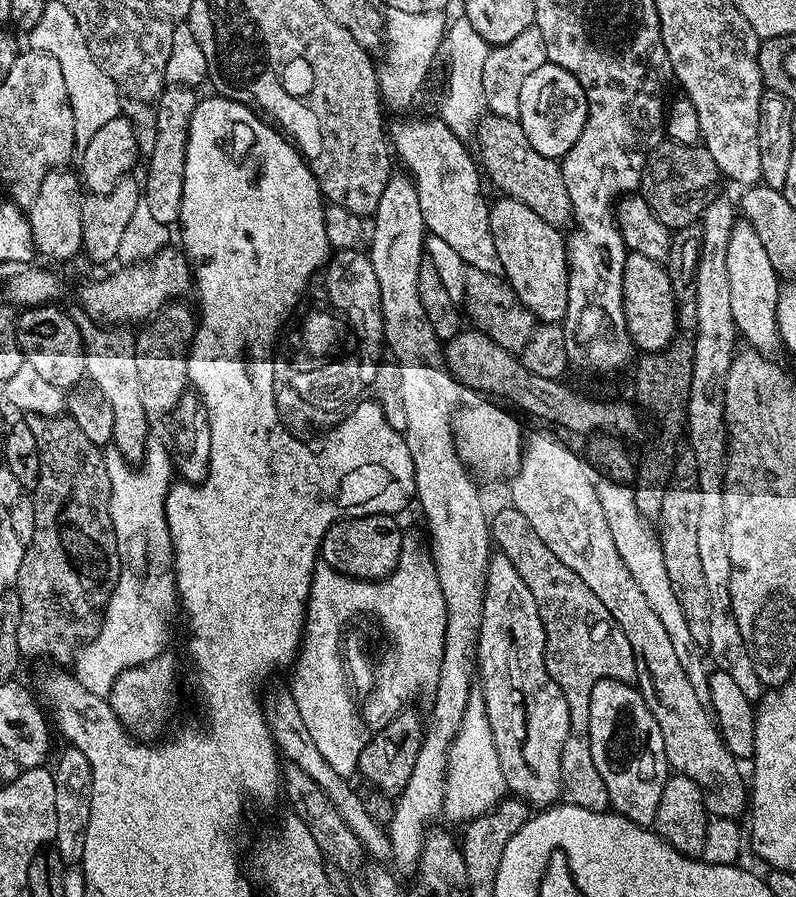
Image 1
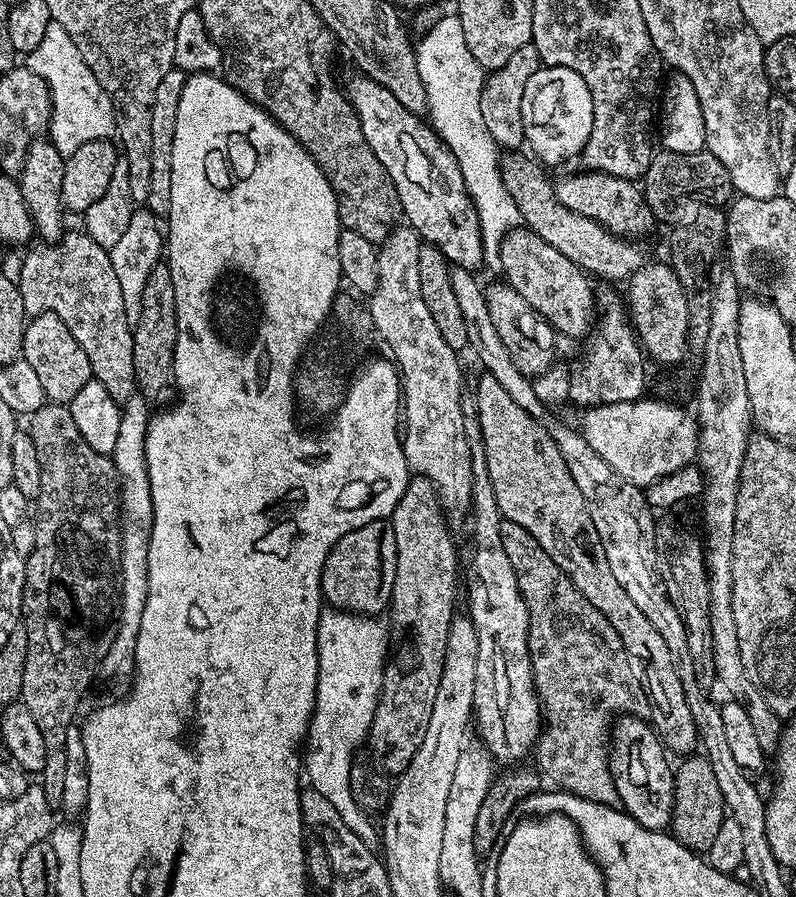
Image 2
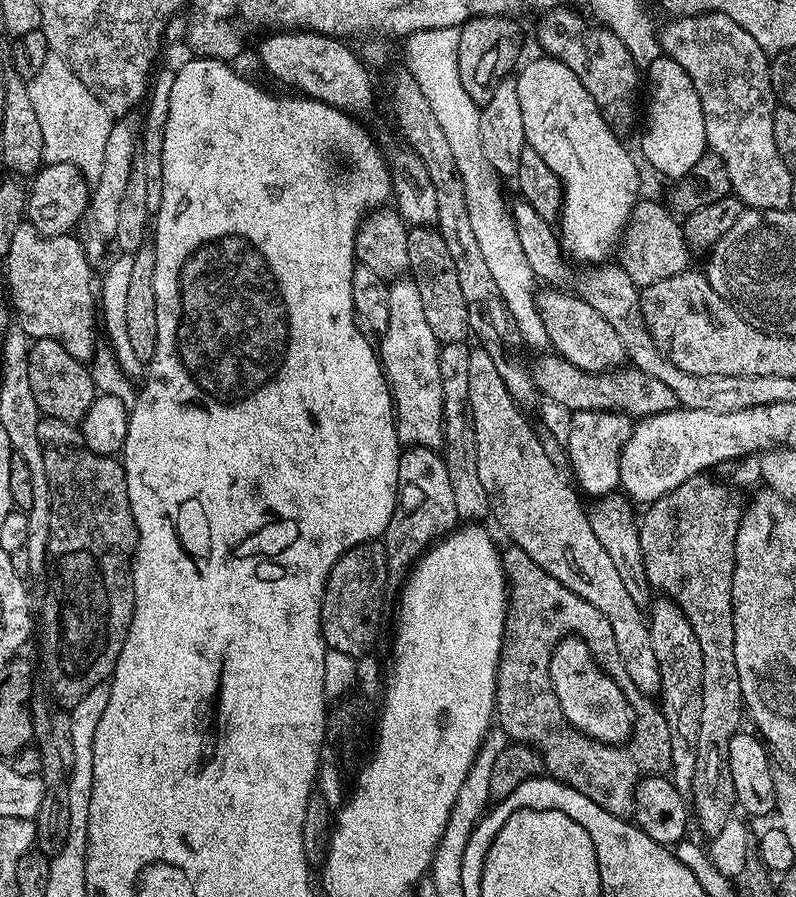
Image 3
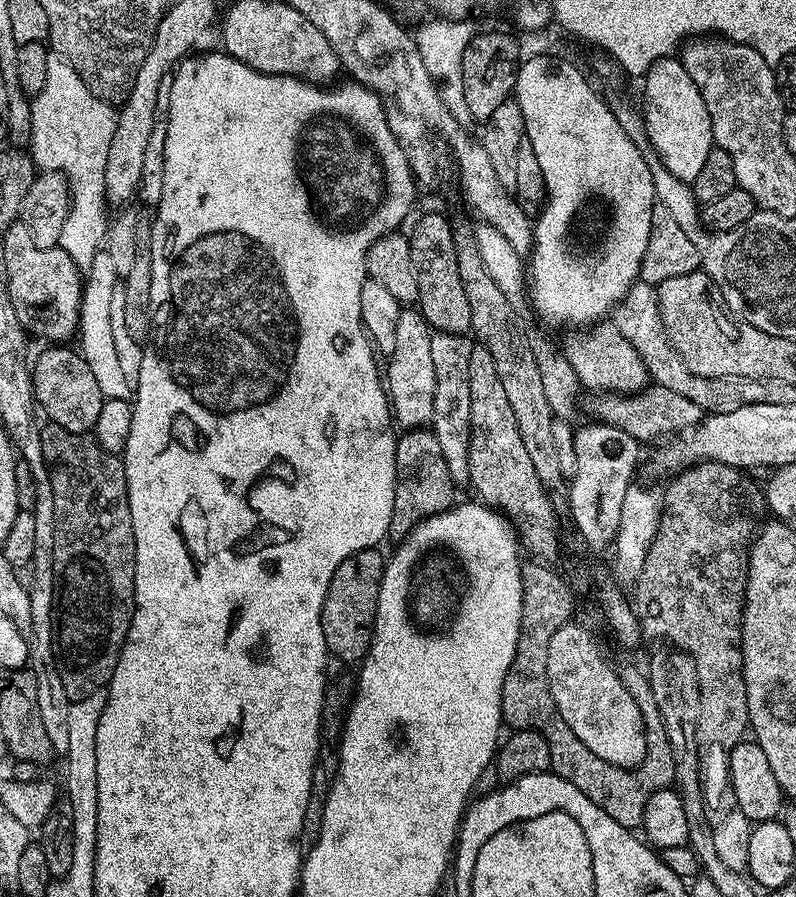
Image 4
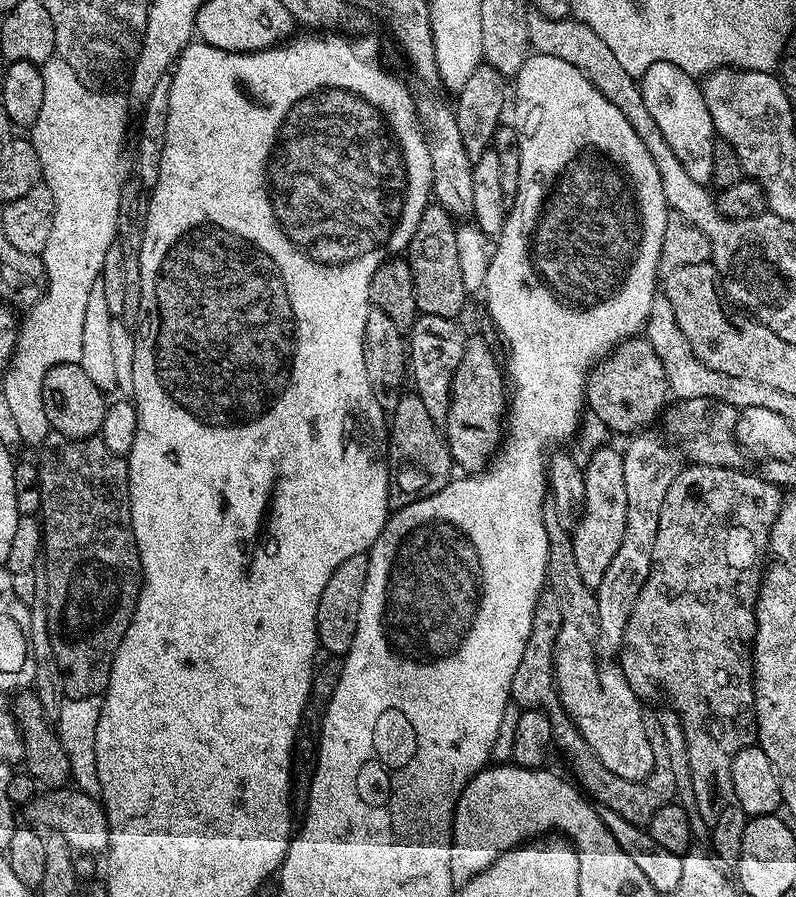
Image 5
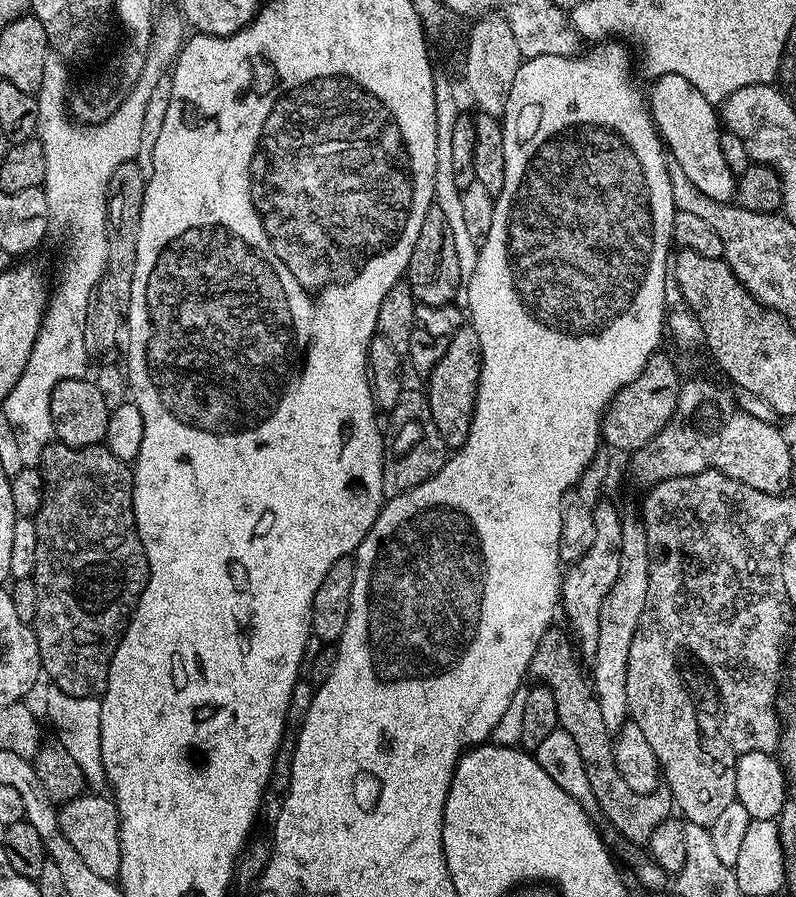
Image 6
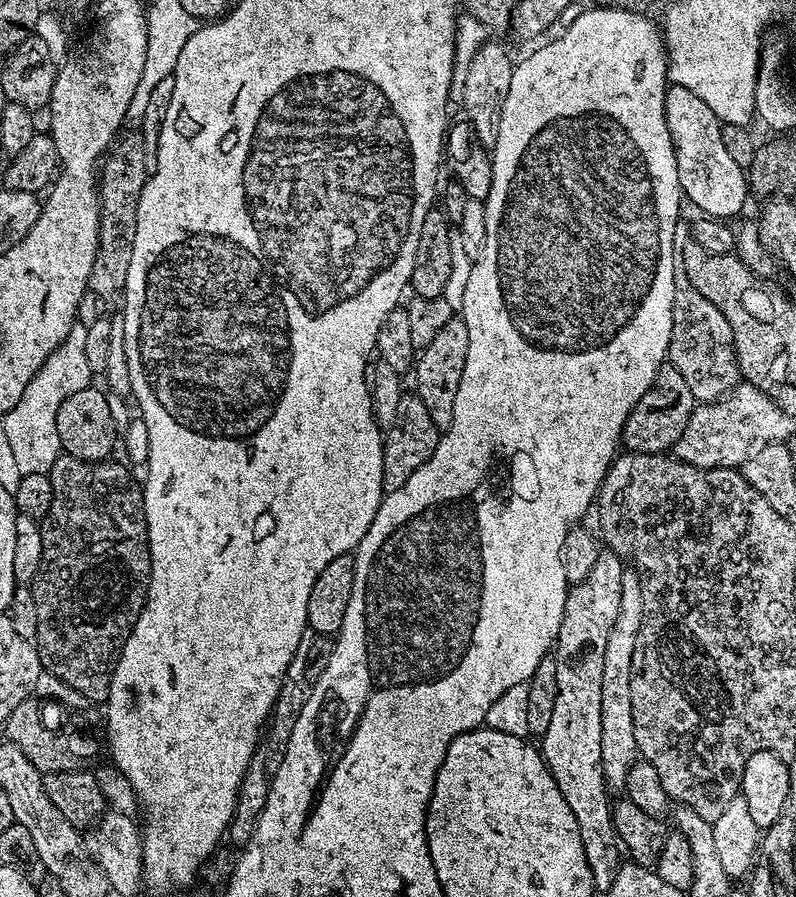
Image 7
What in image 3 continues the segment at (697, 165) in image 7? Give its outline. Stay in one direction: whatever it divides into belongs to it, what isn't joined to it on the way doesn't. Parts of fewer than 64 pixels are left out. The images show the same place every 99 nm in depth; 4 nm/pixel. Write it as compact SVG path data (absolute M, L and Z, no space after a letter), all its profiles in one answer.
M660 54L646 68L646 80L652 83L652 101L648 104L648 121L644 124L644 137L640 152L656 172L664 176L684 176L706 154L708 139L702 114L702 102L694 82L678 62Z

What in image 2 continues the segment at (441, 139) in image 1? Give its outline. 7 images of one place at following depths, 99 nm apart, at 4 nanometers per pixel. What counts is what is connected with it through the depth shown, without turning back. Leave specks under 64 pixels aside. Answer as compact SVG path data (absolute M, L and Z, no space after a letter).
M356 74L356 77L346 84L346 95L352 104L352 109L358 114L358 122L362 126L362 134L374 150L374 158L382 162L390 182L394 182L394 190L398 190L398 202L403 219L407 227L412 228L420 235L421 241L426 244L433 244L438 250L442 250L448 263L467 271L475 273L478 268L485 267L482 230L479 229L478 214L475 206L468 196L466 182L463 181L462 171L459 170L458 162L454 154L440 140L439 134L435 132L431 124L425 122L421 117L416 116L386 86L378 86L368 76Z

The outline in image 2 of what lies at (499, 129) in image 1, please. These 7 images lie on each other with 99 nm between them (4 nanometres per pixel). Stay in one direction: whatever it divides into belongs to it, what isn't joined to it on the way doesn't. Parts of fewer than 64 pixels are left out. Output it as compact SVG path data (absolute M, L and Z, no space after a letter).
M520 154L505 155L501 159L500 168L506 190L510 192L510 197L514 198L514 203L520 211L523 227L538 234L542 242L550 242L550 246L562 250L562 254L566 254L570 262L574 262L593 277L605 276L608 280L624 282L639 268L644 267L646 257L639 248L641 246L639 243L626 240L623 236L611 235L598 222L562 206L562 202L558 202L556 197L553 177L548 177L543 172L545 169L531 155L516 155Z

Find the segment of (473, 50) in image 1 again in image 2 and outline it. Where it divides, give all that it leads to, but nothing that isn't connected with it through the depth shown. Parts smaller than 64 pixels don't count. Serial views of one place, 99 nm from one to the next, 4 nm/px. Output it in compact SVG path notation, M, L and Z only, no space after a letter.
M449 14L437 19L416 44L418 76L427 96L427 117L440 140L450 149L462 171L468 196L478 214L482 230L485 265L493 270L500 267L500 246L508 233L521 225L520 211L510 197L501 178L500 149L490 137L483 121L481 92L486 73L474 62L473 54L465 44L465 34L459 16Z

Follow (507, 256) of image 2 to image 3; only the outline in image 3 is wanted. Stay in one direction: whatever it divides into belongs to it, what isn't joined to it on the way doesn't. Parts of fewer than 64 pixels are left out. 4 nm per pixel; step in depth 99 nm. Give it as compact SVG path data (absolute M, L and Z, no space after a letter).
M540 290L535 293L535 304L546 328L549 345L553 349L556 347L555 351L563 359L587 372L599 374L623 365L626 360L624 348L614 327L577 294L568 290L552 291L556 292Z

